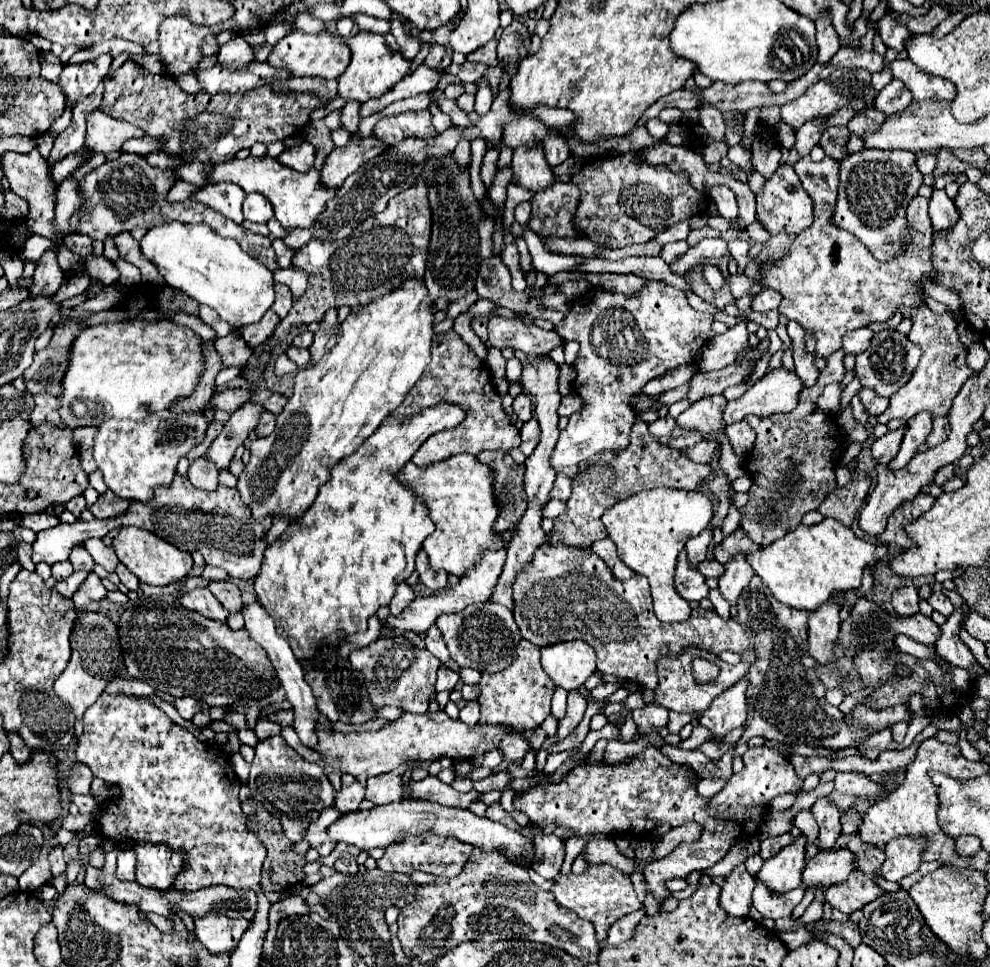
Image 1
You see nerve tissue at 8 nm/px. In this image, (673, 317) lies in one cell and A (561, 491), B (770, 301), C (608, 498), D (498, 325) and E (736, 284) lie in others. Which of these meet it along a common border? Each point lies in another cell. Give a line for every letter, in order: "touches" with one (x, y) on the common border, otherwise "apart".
A: touches (564, 474)
B: apart
C: touches (609, 448)
D: touches (559, 335)
E: apart

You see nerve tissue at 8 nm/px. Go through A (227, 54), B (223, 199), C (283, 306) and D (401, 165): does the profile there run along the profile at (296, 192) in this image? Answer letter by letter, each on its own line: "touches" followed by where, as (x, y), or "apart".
A: apart
B: touches (231, 183)
C: apart
D: touches (320, 215)

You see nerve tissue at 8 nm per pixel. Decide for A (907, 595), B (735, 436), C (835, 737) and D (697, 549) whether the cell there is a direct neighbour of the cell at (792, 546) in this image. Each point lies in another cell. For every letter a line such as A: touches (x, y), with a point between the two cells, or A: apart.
A: apart
B: apart
C: touches (777, 598)
D: apart

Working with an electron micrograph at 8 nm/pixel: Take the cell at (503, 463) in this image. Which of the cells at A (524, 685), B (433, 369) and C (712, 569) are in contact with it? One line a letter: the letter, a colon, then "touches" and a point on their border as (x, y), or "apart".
A: apart
B: touches (492, 450)
C: apart

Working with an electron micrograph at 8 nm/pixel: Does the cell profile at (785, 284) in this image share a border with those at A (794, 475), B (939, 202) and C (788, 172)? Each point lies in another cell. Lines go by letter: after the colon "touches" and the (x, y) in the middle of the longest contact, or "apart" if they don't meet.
A: touches (833, 352)
B: touches (930, 217)
C: touches (809, 197)

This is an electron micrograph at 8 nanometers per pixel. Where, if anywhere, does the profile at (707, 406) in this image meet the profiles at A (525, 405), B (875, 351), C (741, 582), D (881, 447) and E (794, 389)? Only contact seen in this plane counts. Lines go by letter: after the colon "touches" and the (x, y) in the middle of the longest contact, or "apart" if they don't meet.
A: apart
B: apart
C: apart
D: apart
E: touches (722, 414)

